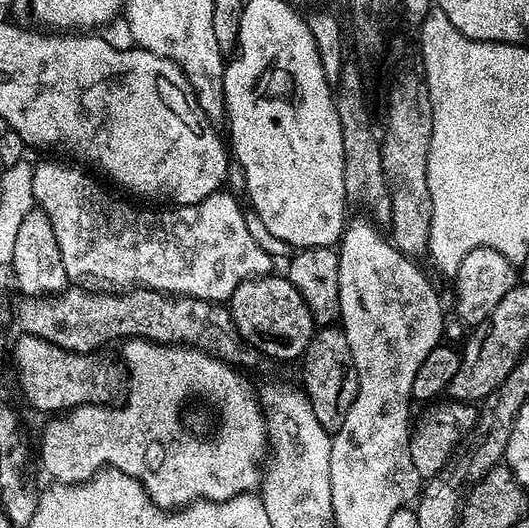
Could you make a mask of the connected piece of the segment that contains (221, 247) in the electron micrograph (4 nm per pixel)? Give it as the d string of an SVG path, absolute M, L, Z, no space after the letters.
M37 163L34 166L34 201L36 206L51 221L51 229L55 233L55 241L59 241L59 253L63 261L63 269L67 269L67 277L77 285L101 285L106 283L109 289L136 289L147 287L151 291L164 291L166 295L186 295L192 299L205 299L209 303L224 304L235 293L235 289L243 281L255 279L263 275L270 274L274 270L273 259L257 244L257 239L253 236L253 231L249 228L249 223L245 220L245 215L241 212L241 207L237 204L238 196L222 189L213 195L207 196L203 201L195 205L186 207L170 206L168 209L149 209L153 211L140 211L137 207L132 207L129 203L124 203L121 199L116 199L113 195L108 195L95 180L89 175L84 175L80 171L82 168L68 167L65 163Z

